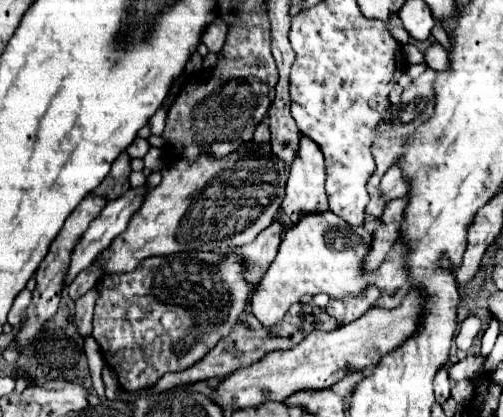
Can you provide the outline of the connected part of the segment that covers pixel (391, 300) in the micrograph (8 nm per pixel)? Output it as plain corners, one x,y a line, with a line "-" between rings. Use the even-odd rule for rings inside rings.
397,242
391,250
391,254
387,254
387,260
383,260
383,264
369,274
369,282
373,282
381,296
379,300
373,304
373,308
397,308
401,304
401,300
409,294
409,280
405,274
405,250
401,250
401,244

